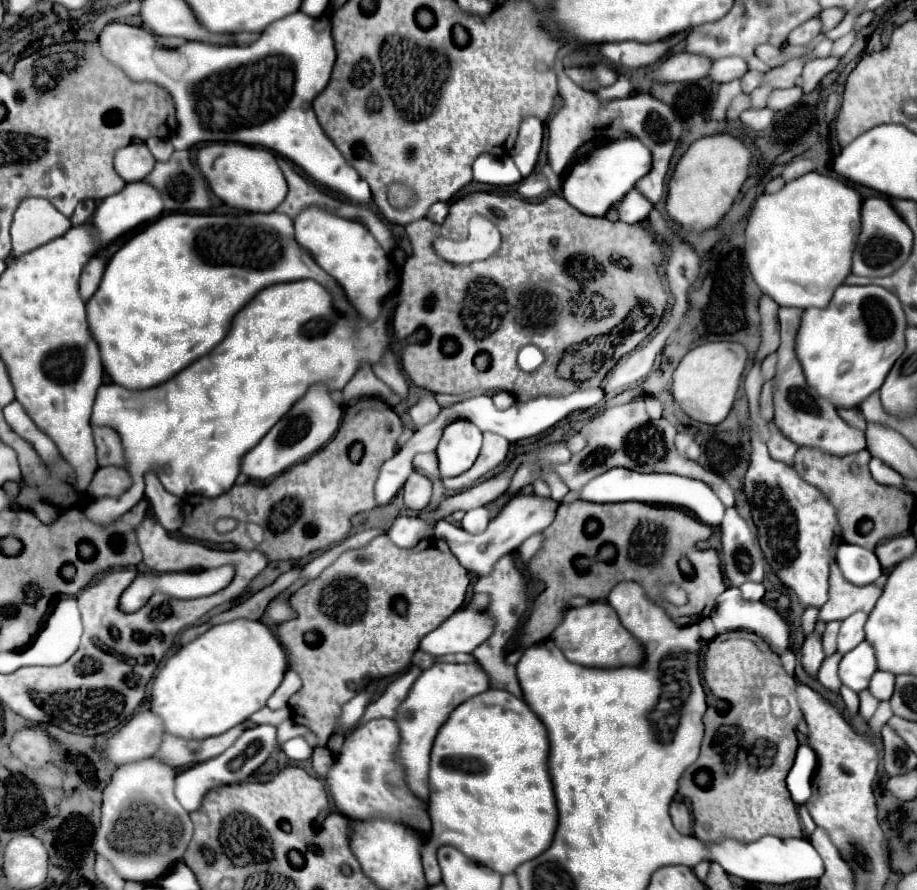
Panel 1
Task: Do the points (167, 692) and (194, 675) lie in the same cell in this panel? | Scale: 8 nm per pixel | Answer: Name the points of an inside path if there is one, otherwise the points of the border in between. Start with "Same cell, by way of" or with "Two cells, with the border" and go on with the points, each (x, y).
Same cell, by way of (176, 694)

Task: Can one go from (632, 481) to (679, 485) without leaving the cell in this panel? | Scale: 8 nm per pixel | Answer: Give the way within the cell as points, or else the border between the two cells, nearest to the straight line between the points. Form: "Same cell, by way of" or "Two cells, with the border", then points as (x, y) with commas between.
Same cell, by way of (655, 487)

